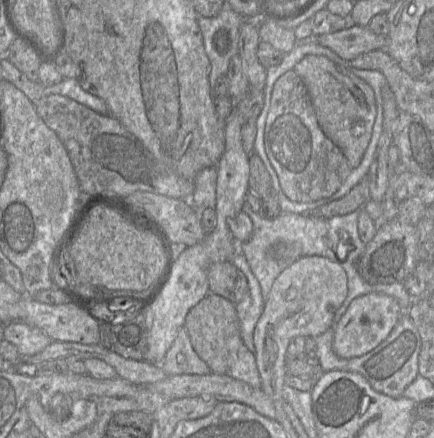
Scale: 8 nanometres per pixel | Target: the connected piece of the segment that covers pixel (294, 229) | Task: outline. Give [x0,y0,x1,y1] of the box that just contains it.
[237,200,414,329]

